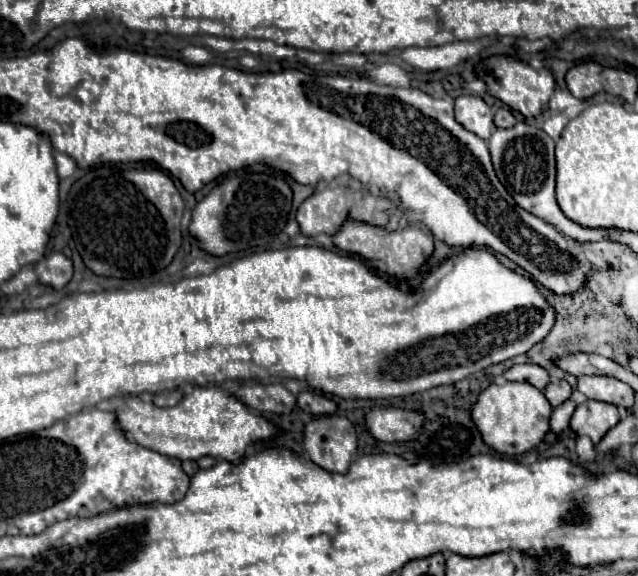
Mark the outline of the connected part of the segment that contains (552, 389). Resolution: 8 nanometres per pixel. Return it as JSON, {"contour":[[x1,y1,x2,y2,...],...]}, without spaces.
{"contour":[[561,379,561,381,555,381,555,383,549,383,545,389,543,389,545,397,549,399,549,403,553,407,559,407,563,401,567,401,571,397,571,385]]}

